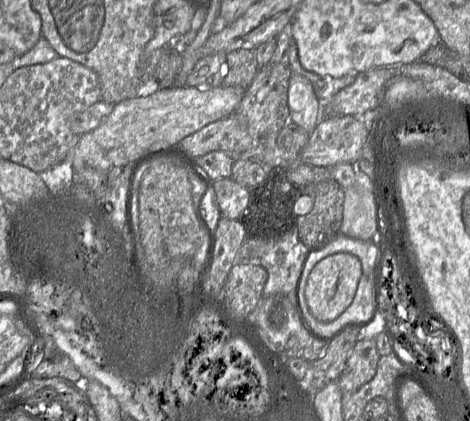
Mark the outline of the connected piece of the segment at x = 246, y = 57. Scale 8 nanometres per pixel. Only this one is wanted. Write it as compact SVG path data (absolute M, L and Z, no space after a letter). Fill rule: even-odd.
M255 49L233 50L226 55L228 73L222 86L247 88L260 67L256 60Z

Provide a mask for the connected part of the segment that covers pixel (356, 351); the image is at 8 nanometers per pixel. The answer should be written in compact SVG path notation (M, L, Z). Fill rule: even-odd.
M361 337L350 354L344 371L338 379L343 393L356 392L376 374L380 355L375 337Z

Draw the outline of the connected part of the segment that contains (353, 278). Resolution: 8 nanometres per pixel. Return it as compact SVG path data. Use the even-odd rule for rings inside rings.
M335 253L320 260L311 270L305 286L305 299L312 316L329 323L352 304L362 275L360 260L349 253Z

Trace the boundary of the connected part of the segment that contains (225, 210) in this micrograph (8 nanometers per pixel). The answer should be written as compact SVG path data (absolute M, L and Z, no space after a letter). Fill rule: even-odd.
M232 178L218 179L212 182L212 187L222 217L238 220L245 215L251 196L250 189L241 186Z

